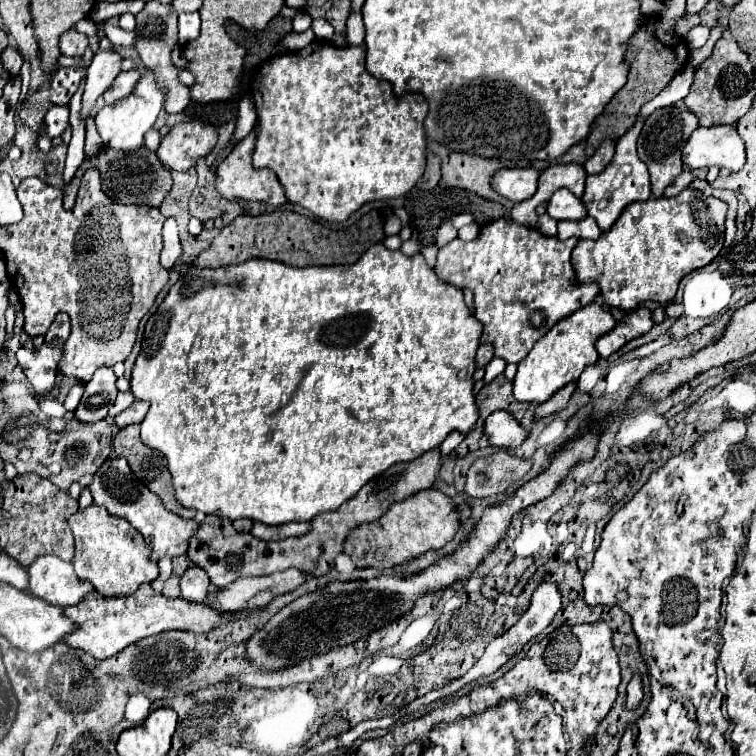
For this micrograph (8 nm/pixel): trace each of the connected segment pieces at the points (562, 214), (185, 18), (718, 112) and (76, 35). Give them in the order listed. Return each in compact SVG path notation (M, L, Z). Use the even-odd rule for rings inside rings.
M559 188L551 196L547 204L547 212L555 220L583 220L587 216L583 202L577 196L573 196L567 188Z
M199 12L179 14L179 44L187 44L189 40L197 38L199 36L199 26L201 26Z
M723 36L717 40L711 56L695 70L695 80L691 84L691 92L685 98L685 104L693 114L697 114L701 126L735 124L751 108L753 96L753 64L733 38Z
M67 30L59 40L59 50L63 56L81 56L87 48L87 36L77 30Z

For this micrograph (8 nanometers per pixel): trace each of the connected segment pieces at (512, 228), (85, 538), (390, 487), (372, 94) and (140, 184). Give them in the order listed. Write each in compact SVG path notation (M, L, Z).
M499 218L481 228L479 236L471 242L459 238L451 240L447 246L439 248L435 274L439 280L457 286L469 288L475 296L475 318L483 324L481 344L491 344L495 358L503 358L507 364L519 364L533 344L553 328L559 320L571 316L579 308L591 304L599 296L599 284L579 284L575 280L575 270L571 264L571 252L577 246L579 238L559 240L557 236L545 236L535 228L515 224L511 218Z
M91 504L85 510L77 510L69 528L75 538L73 568L79 580L87 580L103 596L129 596L143 582L153 582L159 574L157 564L149 562L149 548L141 534L131 528L125 518L107 514L105 508Z
M439 448L427 450L423 456L411 460L411 462L395 464L387 472L383 472L381 476L369 480L359 490L359 494L355 498L347 500L339 510L319 514L313 520L309 534L299 536L299 538L287 538L287 540L279 540L279 542L263 542L263 540L257 540L255 536L235 532L235 528L231 526L229 520L223 520L217 516L205 516L201 520L199 532L189 542L187 556L195 566L203 568L207 572L211 584L221 590L227 588L239 576L263 576L263 574L273 574L279 570L287 570L287 568L297 568L297 570L303 570L311 576L323 576L329 570L327 564L331 564L333 558L341 552L343 540L349 534L349 530L353 530L355 526L365 524L365 522L375 522L381 514L387 512L387 508L393 502L401 502L407 496L413 496L415 492L431 488L437 480L439 468L441 468L441 450Z
M315 40L307 48L303 48L299 54L277 54L275 58L273 56L267 58L265 62L261 62L259 90L253 92L253 102L255 102L255 108L257 108L257 140L255 140L255 148L253 148L253 156L251 156L253 168L255 170L271 168L277 174L277 178L279 178L283 190L285 190L287 200L291 204L299 204L301 208L309 210L311 214L319 216L325 222L343 222L355 210L359 210L365 202L391 200L391 198L405 196L415 186L415 182L423 176L425 146L427 146L425 132L423 132L423 120L427 116L427 100L419 92L395 96L393 90L391 90L391 84L371 76L365 70L365 50L361 46L343 46L343 48L339 48L331 42Z
M103 148L99 152L97 158L93 160L85 160L79 170L75 172L73 180L63 188L63 204L65 210L71 210L75 206L75 198L77 198L77 190L79 190L79 182L81 176L89 170L89 168L97 168L103 176L103 192L115 200L117 204L145 204L151 208L159 208L165 194L171 188L171 174L169 170L159 162L157 154L151 152L149 148L141 148L137 152L119 152L119 150L111 150L111 148Z

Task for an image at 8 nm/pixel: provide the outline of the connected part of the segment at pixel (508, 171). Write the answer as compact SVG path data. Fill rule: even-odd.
M503 168L493 176L491 186L495 192L517 204L535 194L537 178L539 172L535 168Z

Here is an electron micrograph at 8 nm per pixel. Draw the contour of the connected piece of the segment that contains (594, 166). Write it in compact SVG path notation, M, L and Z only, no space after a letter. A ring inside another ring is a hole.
M603 140L601 146L595 150L595 154L583 164L585 172L587 174L597 174L597 172L603 172L605 166L611 162L615 154L615 144L611 144L611 140Z

